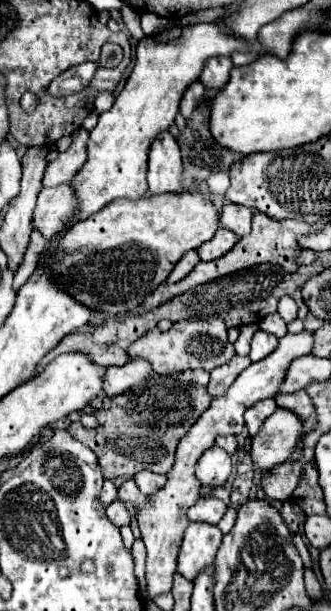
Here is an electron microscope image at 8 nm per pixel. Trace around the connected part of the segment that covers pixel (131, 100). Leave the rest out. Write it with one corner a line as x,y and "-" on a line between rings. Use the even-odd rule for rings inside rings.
216,23
176,25
168,31
144,37
136,47
136,63
124,89
116,95
114,107
100,113
98,125
88,137
86,163
72,179
72,189
76,191
76,197
80,197
80,211
76,213
76,219
70,219
56,235
64,235
66,227
72,227
74,221
88,219
114,199
144,197
148,191
146,165
150,143
158,133
168,131
174,123
188,83
194,83
200,77
206,59
230,55
232,51
246,47
248,43
244,39
222,33
222,27

